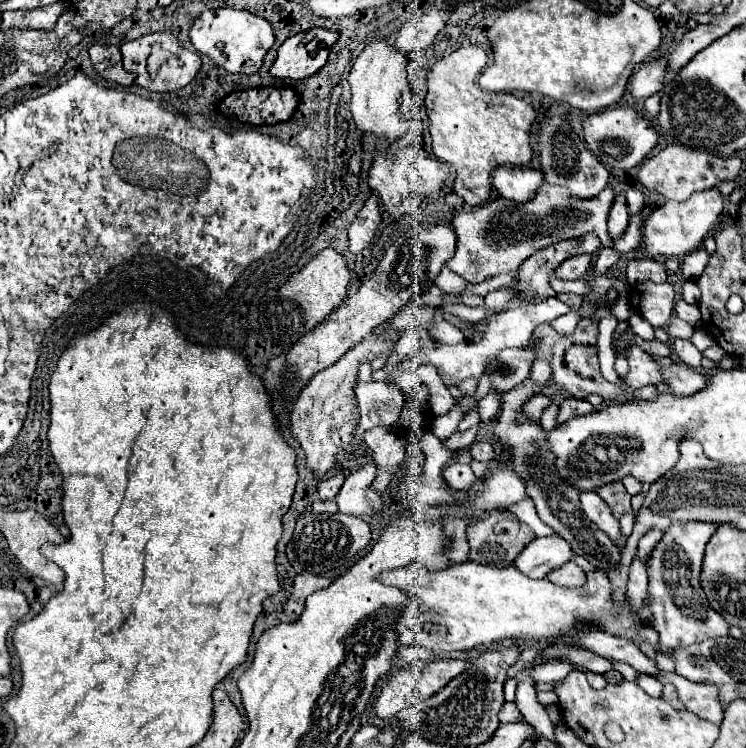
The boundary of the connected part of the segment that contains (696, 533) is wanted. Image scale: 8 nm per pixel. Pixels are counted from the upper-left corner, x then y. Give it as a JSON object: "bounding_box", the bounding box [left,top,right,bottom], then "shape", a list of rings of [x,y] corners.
{"bounding_box":[646,522,728,672],"shape":[[[688,522],[688,524],[672,524],[662,540],[654,546],[646,560],[648,570],[648,604],[654,616],[652,628],[658,632],[660,650],[656,651],[656,663],[661,671],[674,672],[675,663],[668,655],[668,650],[686,648],[690,644],[728,636],[728,624],[724,618],[714,612],[702,592],[700,586],[700,566],[704,556],[704,546],[710,536],[716,532],[718,524],[708,522]]]}

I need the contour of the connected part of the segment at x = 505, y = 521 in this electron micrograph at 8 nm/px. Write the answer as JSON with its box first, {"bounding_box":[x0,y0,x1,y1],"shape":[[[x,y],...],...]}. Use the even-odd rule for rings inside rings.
{"bounding_box":[466,512,536,568],"shape":[[[502,512],[490,514],[484,520],[478,520],[476,524],[468,526],[466,536],[470,544],[470,560],[478,564],[486,564],[486,566],[496,566],[496,568],[510,566],[514,558],[530,544],[530,540],[536,538],[534,532],[524,522],[516,520],[514,516],[506,516]]]}

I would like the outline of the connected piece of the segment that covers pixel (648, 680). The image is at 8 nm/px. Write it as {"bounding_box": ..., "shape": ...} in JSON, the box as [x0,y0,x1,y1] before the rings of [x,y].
{"bounding_box":[638,674,662,698],"shape":[[[638,674],[638,686],[640,686],[646,694],[660,698],[662,684],[660,684],[658,678],[654,678],[654,676],[646,676],[646,674]]]}

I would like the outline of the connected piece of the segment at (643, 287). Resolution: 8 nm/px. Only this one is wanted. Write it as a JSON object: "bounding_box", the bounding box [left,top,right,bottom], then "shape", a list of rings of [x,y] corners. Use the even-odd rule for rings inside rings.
{"bounding_box":[628,282,674,328],"shape":[[[670,282],[634,284],[628,298],[632,308],[654,328],[666,326],[674,314],[674,290]]]}

